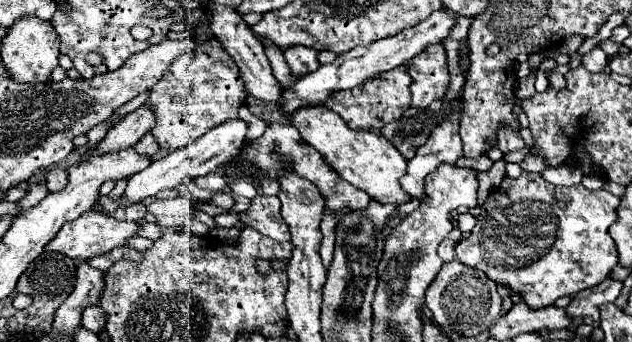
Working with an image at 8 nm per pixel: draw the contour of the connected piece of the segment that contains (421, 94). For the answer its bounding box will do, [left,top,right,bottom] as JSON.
[406,43,448,107]

